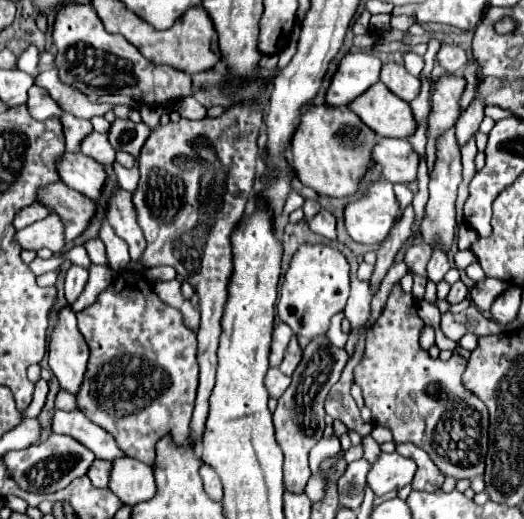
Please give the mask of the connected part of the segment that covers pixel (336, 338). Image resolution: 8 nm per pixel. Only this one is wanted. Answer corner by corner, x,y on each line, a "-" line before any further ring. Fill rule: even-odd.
339,312
333,316
333,320
331,320
331,326
329,326
329,330
327,330
327,338
329,338
329,342
333,344
333,346
345,346
347,344
347,334
343,332
343,328
341,328
341,320
344,318
344,312

